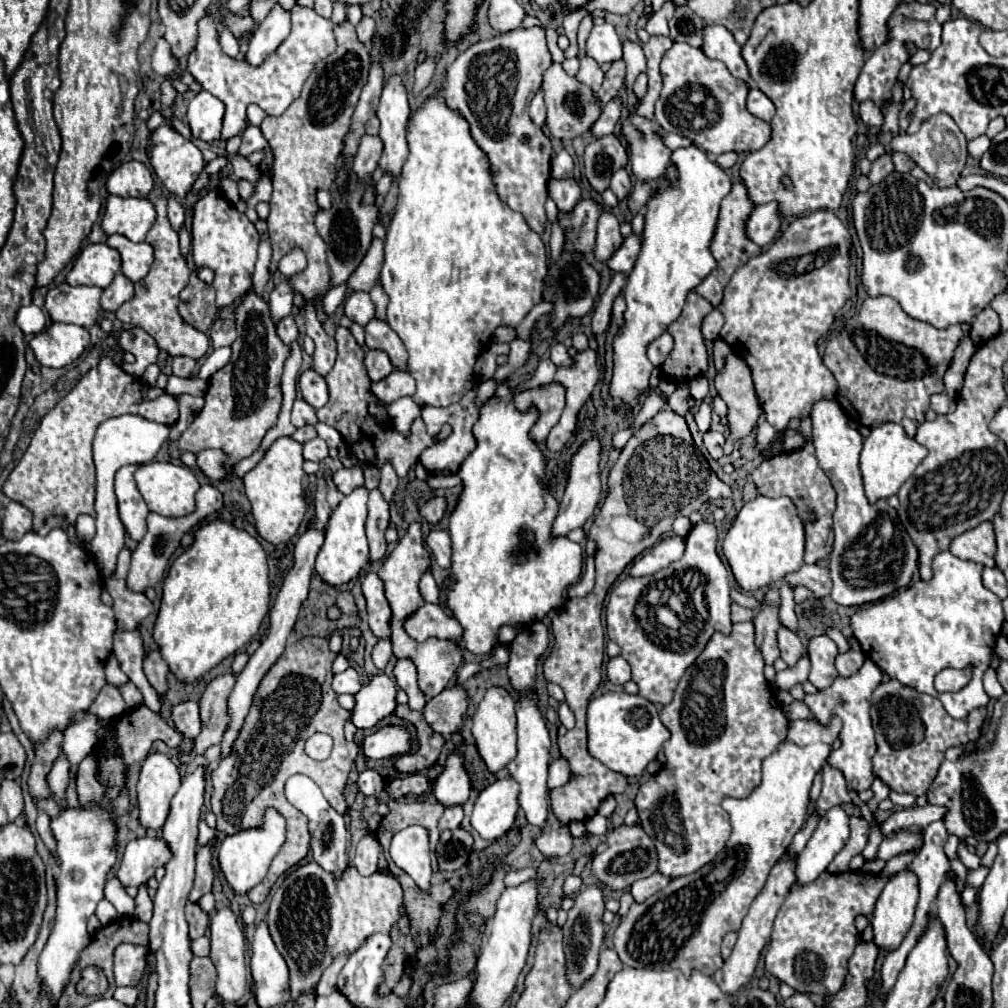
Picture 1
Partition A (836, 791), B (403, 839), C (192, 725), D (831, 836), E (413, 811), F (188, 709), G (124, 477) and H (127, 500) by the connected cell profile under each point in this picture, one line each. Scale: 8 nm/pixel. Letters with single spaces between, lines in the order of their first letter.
A
B
C F
D
E
G H

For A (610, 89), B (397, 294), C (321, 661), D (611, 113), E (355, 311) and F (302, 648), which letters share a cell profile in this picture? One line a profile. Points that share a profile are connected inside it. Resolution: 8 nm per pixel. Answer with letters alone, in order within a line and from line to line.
A
B
C F
D
E

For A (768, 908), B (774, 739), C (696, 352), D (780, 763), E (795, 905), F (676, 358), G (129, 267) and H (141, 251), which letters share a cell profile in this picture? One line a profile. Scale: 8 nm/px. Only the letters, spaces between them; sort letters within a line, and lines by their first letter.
A
B
C F
D
E
G H

